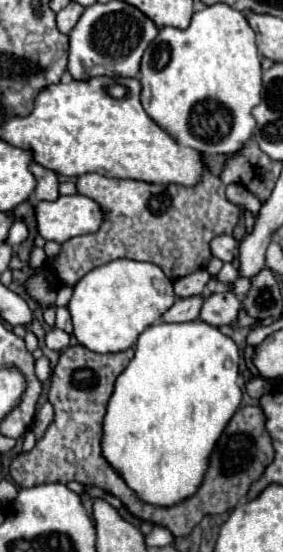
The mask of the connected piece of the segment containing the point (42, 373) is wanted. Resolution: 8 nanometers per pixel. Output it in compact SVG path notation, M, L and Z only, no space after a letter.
M39 358L37 362L35 362L35 374L37 374L37 378L43 382L43 380L47 380L49 376L51 376L51 366L49 366L49 358Z

